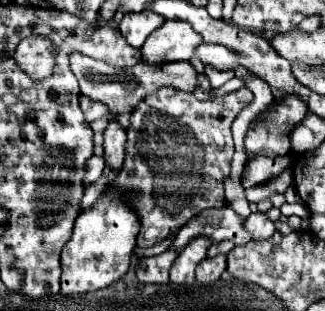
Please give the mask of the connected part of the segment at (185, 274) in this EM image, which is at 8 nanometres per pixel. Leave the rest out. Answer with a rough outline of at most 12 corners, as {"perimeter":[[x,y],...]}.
{"perimeter":[[195,240],[169,270],[173,284],[193,284],[195,266],[211,244]]}

